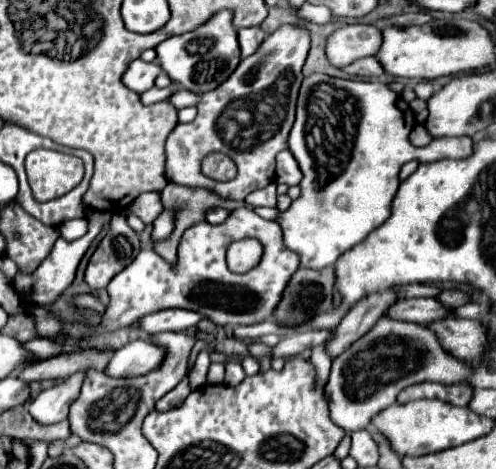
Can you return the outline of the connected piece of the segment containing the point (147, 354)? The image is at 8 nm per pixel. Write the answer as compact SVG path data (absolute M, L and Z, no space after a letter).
M132 341L116 351L112 365L108 365L106 375L112 377L138 377L146 375L162 365L166 359L166 349L154 345L152 341Z

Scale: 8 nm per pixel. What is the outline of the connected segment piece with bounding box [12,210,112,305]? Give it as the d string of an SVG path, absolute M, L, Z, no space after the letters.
M88 210L88 233L76 241L66 241L66 239L58 239L50 251L50 255L40 263L40 267L28 277L24 273L18 273L18 277L12 281L16 293L28 301L28 303L36 303L36 305L52 305L74 281L74 275L76 275L76 269L78 269L78 263L80 259L84 257L84 253L88 251L90 243L96 239L96 236L100 233L105 223L109 223L112 214L106 211Z

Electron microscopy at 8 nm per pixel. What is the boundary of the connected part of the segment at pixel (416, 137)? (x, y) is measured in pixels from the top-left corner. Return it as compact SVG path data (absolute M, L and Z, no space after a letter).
M416 125L412 129L412 133L410 133L410 141L412 141L414 147L424 147L424 145L428 145L432 141L432 137L430 137L430 133L422 125Z

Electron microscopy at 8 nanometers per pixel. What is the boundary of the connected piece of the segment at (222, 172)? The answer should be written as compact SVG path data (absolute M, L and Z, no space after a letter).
M214 152L214 157L208 157L208 161L202 162L201 171L210 179L232 179L236 177L236 165L232 165L230 157L224 157L222 153Z

